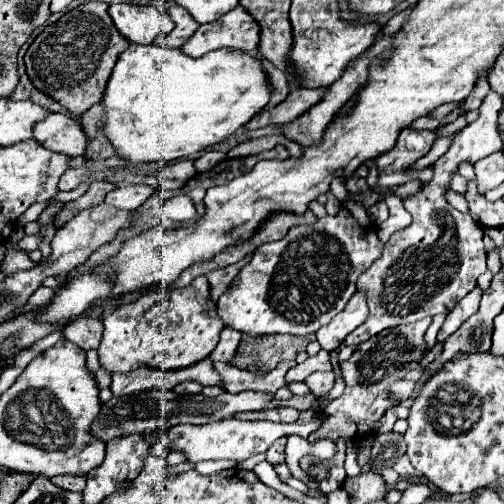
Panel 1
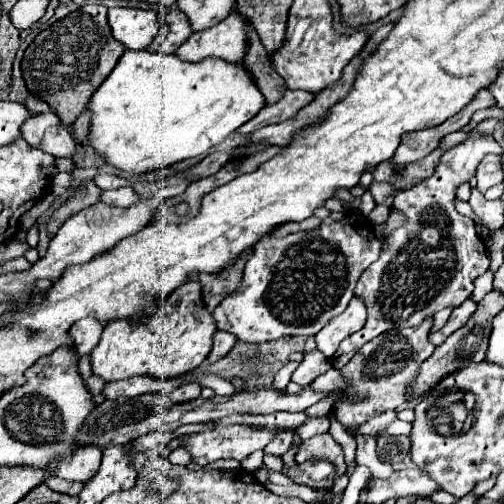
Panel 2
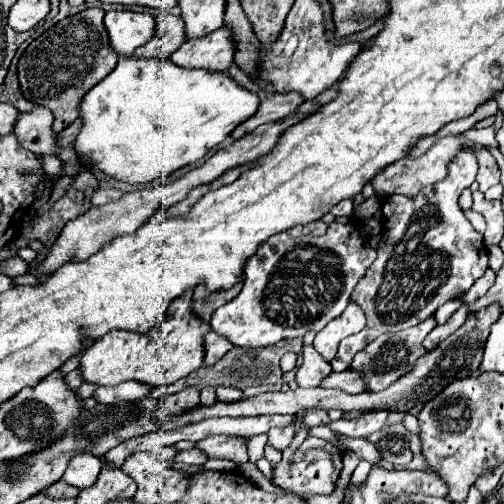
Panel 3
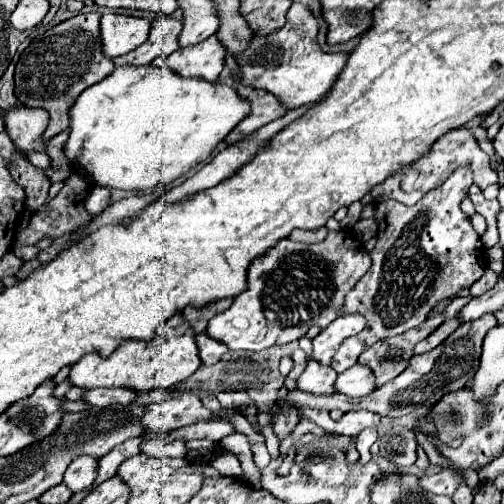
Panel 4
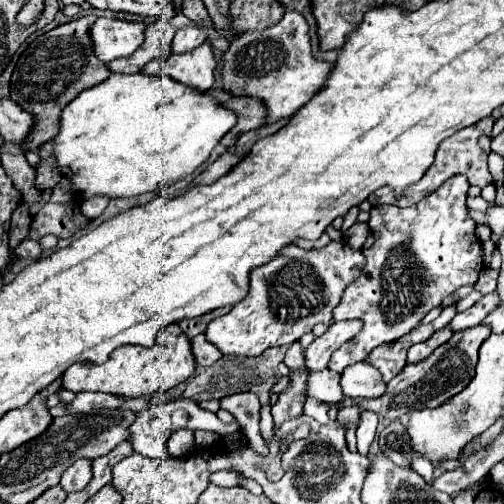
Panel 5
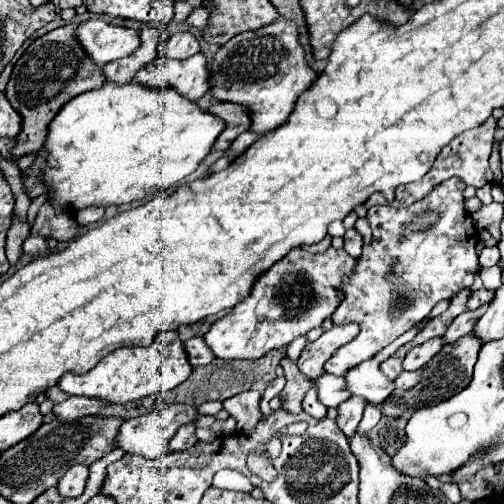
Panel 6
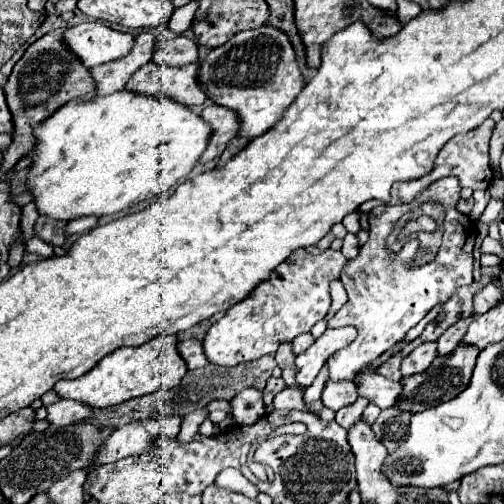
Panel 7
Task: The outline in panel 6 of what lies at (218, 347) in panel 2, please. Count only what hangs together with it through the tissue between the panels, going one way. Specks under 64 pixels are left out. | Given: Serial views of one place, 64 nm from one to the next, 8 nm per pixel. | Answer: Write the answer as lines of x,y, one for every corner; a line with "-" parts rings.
190,338
184,342
184,350
188,354
188,360
190,364
196,368
196,366
204,366
204,364
210,364
214,360
212,352
208,352
206,344
202,338

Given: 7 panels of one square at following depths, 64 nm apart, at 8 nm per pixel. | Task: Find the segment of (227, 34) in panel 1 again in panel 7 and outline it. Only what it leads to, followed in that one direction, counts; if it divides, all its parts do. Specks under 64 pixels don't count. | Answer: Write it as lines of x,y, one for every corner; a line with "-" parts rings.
148,62
138,68
126,82
124,90
142,96
156,96
162,100
176,100
188,108
204,104
204,92
198,86
198,64
188,64
184,68
160,68

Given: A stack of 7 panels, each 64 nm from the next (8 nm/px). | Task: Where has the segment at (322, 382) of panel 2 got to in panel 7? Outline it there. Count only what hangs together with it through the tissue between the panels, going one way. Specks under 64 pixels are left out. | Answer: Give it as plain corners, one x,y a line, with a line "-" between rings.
366,368
358,376
358,396
368,398
380,410
394,408
400,398
400,392
402,392
400,382
390,382
384,376
380,376
378,372
372,372
370,368

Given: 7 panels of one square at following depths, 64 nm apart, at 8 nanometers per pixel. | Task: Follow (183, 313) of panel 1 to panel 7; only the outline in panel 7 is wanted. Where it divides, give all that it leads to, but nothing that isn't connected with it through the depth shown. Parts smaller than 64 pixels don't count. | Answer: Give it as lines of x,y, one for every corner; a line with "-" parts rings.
156,336
154,340
142,346
120,348
104,356
104,360
96,364
96,368
88,370
84,376
76,380
60,380
54,386
54,392
64,400
76,400
90,408
110,408
130,398
174,388
184,378
186,370
188,368
184,366
184,360
176,350
176,336

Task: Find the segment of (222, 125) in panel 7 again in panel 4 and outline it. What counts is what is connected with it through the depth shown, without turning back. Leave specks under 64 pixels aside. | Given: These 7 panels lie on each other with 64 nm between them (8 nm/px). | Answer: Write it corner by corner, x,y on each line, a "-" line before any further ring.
236,78
230,82
230,86
238,92
238,96
242,100
250,102
250,114
226,136
226,144
234,144
238,142
242,136
252,134
256,128
284,116
284,108
280,108
280,102
276,98
272,98
272,94
268,92
260,92
254,88
244,88
240,82
236,82

